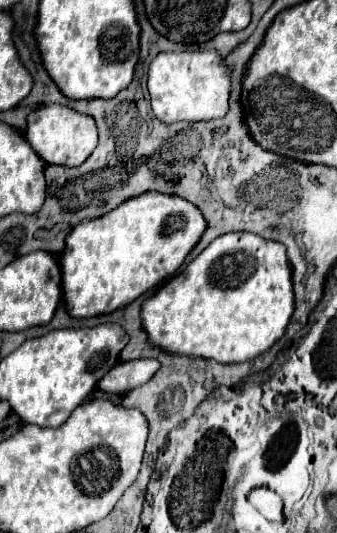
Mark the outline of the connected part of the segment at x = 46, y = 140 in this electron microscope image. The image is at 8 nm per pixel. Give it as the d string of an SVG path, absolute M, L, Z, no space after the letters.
M58 104L40 106L28 114L26 122L28 126L26 126L24 138L46 164L80 166L98 144L98 132L96 132L94 120L72 108L62 108Z

